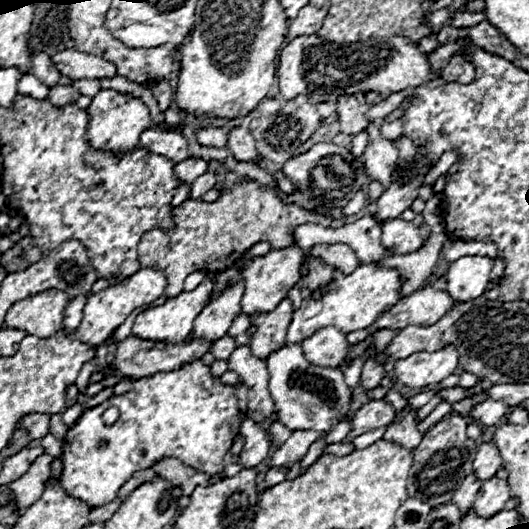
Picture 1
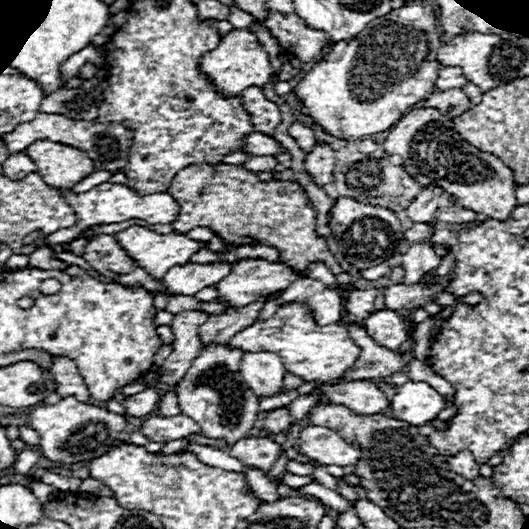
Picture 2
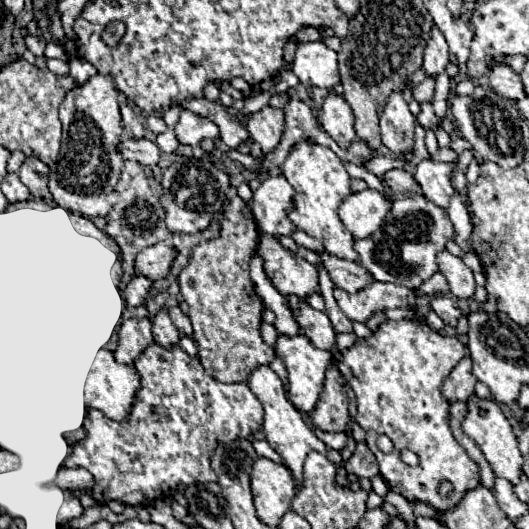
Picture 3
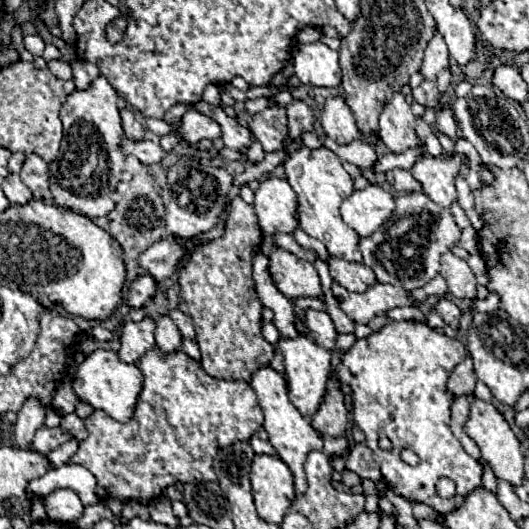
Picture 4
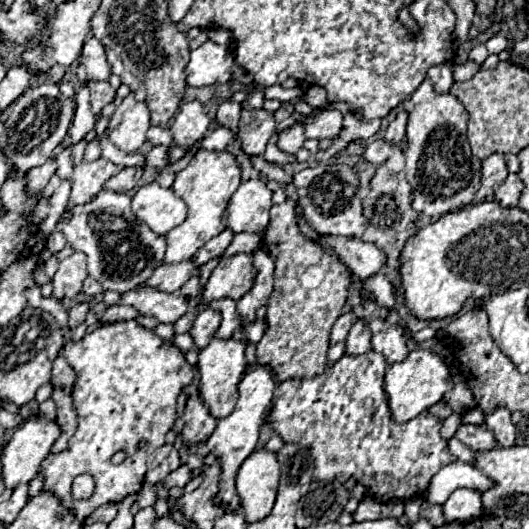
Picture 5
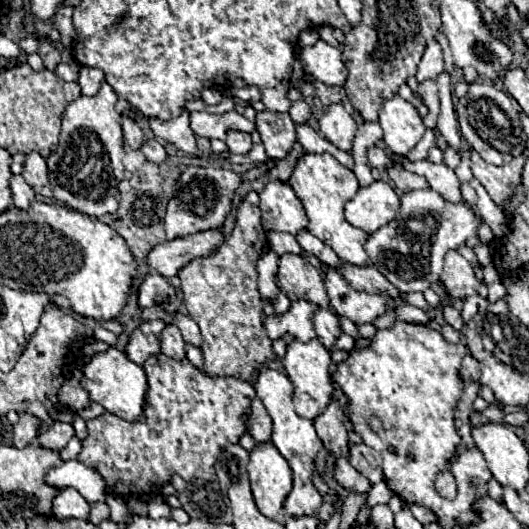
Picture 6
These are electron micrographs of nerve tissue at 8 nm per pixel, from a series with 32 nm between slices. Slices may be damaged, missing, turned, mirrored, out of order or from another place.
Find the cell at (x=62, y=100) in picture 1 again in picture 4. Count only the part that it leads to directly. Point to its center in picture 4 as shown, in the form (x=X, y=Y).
(x=76, y=426)

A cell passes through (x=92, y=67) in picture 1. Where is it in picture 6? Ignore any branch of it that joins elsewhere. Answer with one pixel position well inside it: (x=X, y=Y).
(x=26, y=432)

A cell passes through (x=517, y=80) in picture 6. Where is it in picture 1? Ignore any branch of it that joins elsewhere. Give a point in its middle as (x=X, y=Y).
(x=487, y=463)

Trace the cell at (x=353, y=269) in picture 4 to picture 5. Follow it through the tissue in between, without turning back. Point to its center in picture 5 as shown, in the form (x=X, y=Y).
(x=180, y=273)

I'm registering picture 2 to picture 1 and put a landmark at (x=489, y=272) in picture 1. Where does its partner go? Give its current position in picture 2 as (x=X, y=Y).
(x=435, y=410)

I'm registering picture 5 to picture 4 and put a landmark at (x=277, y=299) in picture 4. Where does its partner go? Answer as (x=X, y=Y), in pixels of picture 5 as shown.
(x=251, y=299)

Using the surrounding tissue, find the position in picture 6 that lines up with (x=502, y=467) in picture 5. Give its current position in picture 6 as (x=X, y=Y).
(x=26, y=467)

